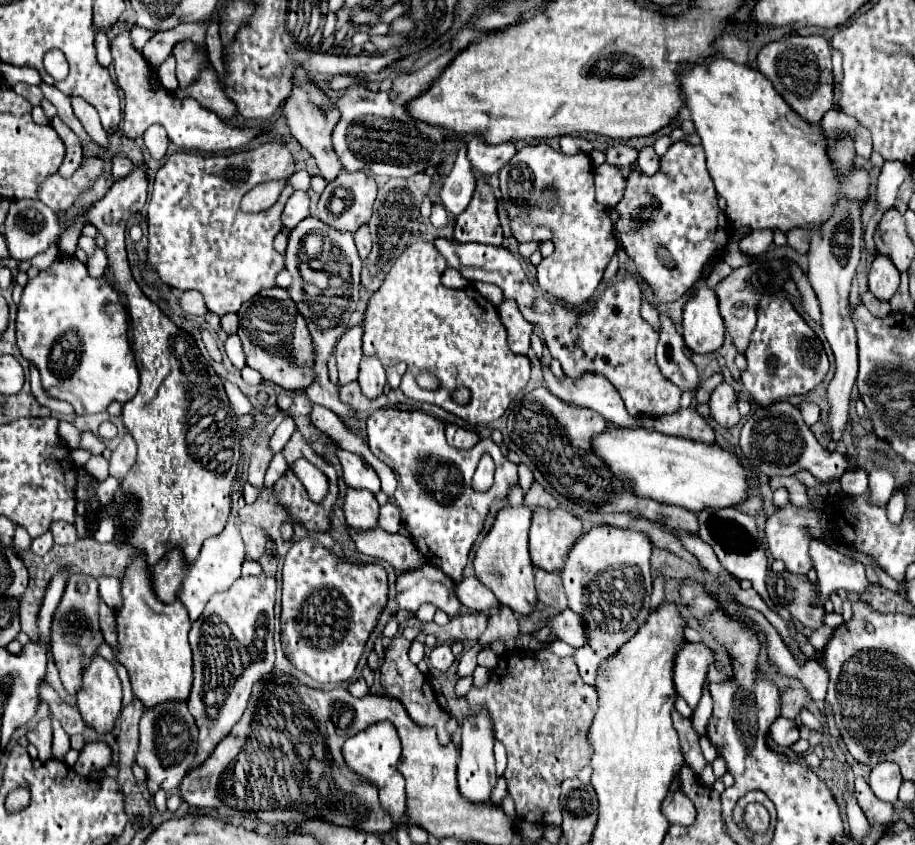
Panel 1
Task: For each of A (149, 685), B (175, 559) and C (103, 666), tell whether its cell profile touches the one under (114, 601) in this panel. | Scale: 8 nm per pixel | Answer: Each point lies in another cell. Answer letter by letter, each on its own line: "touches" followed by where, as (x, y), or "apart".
A: touches (121, 596)
B: apart
C: apart

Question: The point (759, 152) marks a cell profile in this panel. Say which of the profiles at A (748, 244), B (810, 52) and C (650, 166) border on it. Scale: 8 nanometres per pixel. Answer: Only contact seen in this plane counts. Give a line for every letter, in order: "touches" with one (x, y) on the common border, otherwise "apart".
A: touches (763, 229)
B: touches (783, 98)
C: apart

